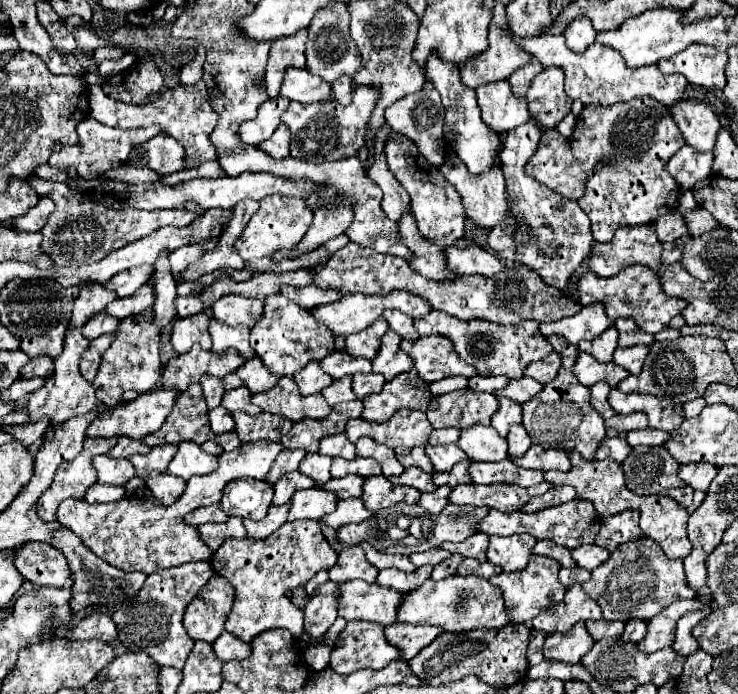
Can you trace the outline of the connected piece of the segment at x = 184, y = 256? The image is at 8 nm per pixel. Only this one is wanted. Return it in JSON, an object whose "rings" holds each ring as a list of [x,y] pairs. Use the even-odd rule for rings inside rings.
{"rings":[[[210,240],[210,242],[204,242],[204,244],[182,246],[182,248],[174,250],[174,252],[168,256],[168,260],[170,260],[170,266],[172,266],[172,274],[174,274],[176,282],[180,282],[180,280],[182,280],[180,272],[182,272],[182,270],[184,270],[188,264],[196,262],[196,260],[202,256],[202,252],[204,252],[204,250],[212,250],[214,246],[216,246],[216,240]]]}

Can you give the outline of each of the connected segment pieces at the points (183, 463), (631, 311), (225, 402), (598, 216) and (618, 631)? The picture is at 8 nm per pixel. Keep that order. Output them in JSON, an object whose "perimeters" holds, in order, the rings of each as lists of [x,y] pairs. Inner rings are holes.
{"perimeters":[[[[182,442],[182,444],[178,444],[178,454],[170,462],[168,472],[188,480],[194,474],[210,474],[214,468],[216,468],[214,454],[206,454],[194,442]]],[[[628,266],[618,276],[612,276],[612,278],[600,278],[592,272],[586,272],[576,282],[576,292],[578,292],[578,302],[582,302],[584,306],[602,302],[606,308],[606,314],[612,320],[634,318],[636,324],[650,334],[658,334],[662,328],[668,326],[670,318],[674,318],[686,308],[686,302],[682,302],[682,298],[666,296],[656,272],[644,266]]],[[[243,384],[239,388],[224,393],[222,398],[222,406],[230,412],[244,411],[250,416],[256,416],[262,412],[261,408],[251,402],[252,393]]],[[[654,98],[582,108],[570,146],[580,166],[588,172],[586,192],[578,200],[578,206],[588,214],[592,236],[598,242],[608,242],[622,226],[650,224],[662,214],[676,212],[680,186],[664,166],[684,144],[674,118],[670,118],[670,110],[654,102]],[[604,156],[610,156],[612,162],[596,170],[596,164]]],[[[594,620],[594,622],[586,622],[586,630],[592,634],[592,640],[598,642],[602,638],[620,638],[624,632],[624,622],[616,620],[616,622],[608,622],[608,620]]]]}

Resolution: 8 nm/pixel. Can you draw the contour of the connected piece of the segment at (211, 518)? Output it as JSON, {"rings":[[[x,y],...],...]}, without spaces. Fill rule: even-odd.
{"rings":[[[220,504],[202,506],[202,508],[186,514],[186,524],[190,524],[190,526],[200,526],[206,522],[226,522],[226,520],[228,520],[228,516],[220,510]]]}

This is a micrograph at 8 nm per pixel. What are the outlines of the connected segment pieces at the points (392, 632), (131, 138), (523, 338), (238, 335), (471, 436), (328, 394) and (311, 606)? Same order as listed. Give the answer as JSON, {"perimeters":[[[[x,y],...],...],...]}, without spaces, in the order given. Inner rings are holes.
{"perimeters":[[[[404,622],[386,626],[386,638],[394,640],[394,646],[398,646],[398,650],[402,650],[400,660],[404,660],[404,662],[414,658],[438,634],[442,634],[440,626],[426,626],[426,624],[414,626],[414,624],[404,624]]],[[[90,116],[82,118],[82,122],[78,122],[76,132],[80,136],[78,144],[64,146],[58,154],[52,154],[52,158],[48,160],[48,164],[56,166],[56,168],[62,168],[62,170],[68,168],[68,166],[74,166],[78,170],[78,176],[84,178],[84,180],[94,180],[102,172],[118,168],[120,164],[126,162],[128,152],[136,144],[144,144],[150,138],[154,138],[156,134],[160,134],[158,128],[156,130],[146,130],[146,128],[112,128],[112,126],[106,126],[106,124],[100,124],[98,120],[94,120]]],[[[434,310],[432,314],[414,320],[414,326],[420,336],[446,336],[452,344],[456,354],[478,370],[478,376],[506,376],[510,380],[522,378],[522,370],[536,360],[542,360],[546,354],[552,352],[550,342],[542,336],[538,322],[524,320],[516,326],[502,326],[496,322],[462,322],[460,318],[450,318],[450,314],[442,314]]],[[[212,318],[210,322],[210,334],[212,334],[212,352],[214,354],[224,354],[226,350],[236,350],[242,358],[250,360],[254,358],[254,350],[250,346],[250,328],[246,326],[228,326],[228,324],[222,324],[222,322],[216,322]]],[[[470,426],[462,430],[458,446],[474,462],[500,462],[508,458],[508,444],[492,426]]],[[[352,376],[334,380],[326,390],[322,390],[322,396],[326,398],[326,402],[330,406],[336,406],[338,402],[346,402],[346,400],[356,400],[356,396],[352,392]]],[[[326,582],[316,588],[316,594],[308,598],[304,608],[304,630],[308,638],[322,638],[336,620],[336,596],[338,584]]]]}

